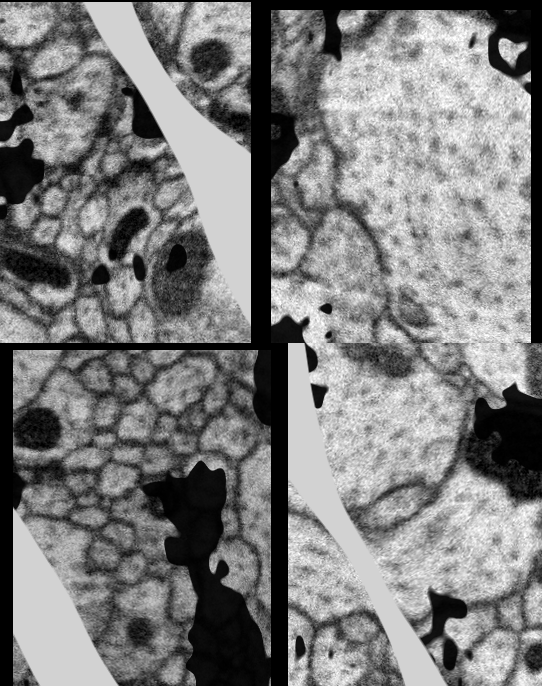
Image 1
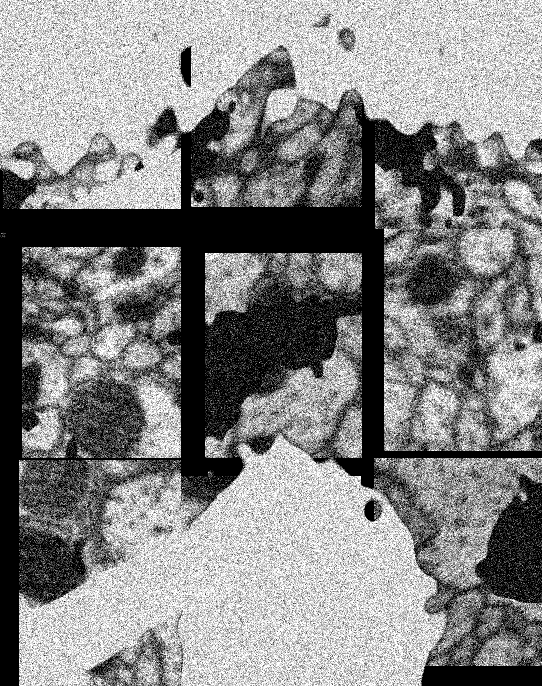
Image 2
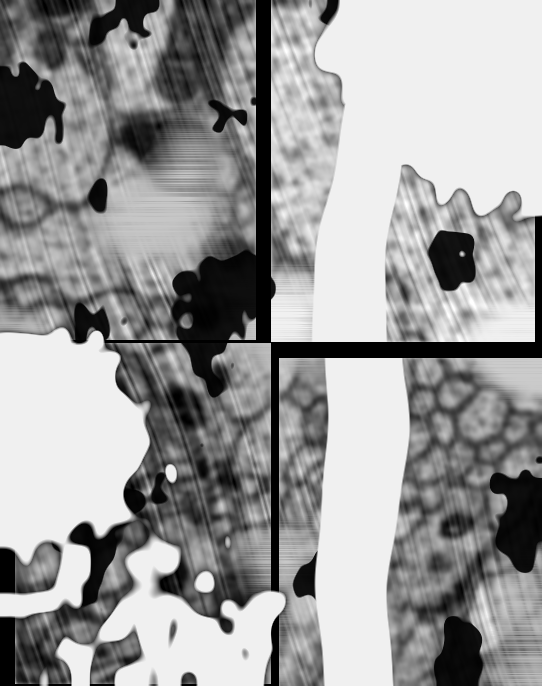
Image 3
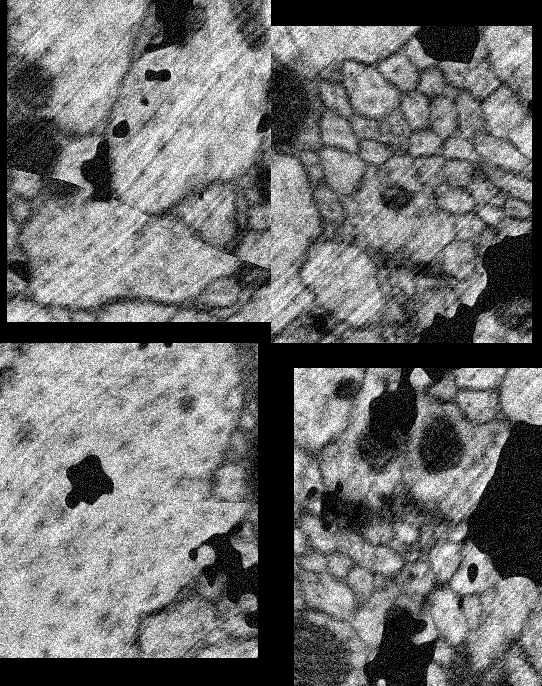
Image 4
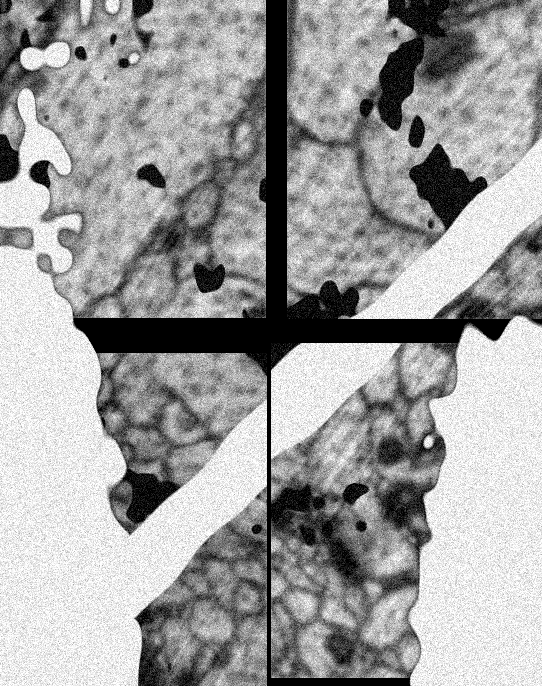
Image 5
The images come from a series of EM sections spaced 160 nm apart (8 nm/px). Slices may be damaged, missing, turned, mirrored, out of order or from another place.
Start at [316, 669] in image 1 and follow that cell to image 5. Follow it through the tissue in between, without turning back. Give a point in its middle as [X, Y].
[426, 358]

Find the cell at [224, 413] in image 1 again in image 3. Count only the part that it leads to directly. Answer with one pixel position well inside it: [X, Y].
[521, 462]

